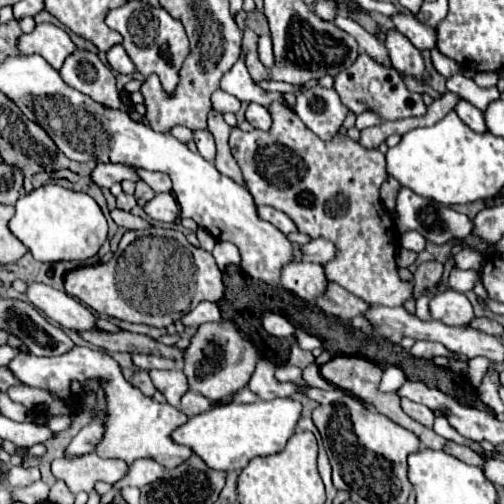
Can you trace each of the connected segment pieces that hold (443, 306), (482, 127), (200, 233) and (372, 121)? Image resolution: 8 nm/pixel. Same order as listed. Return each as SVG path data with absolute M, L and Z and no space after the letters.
M446 289L444 293L436 295L430 301L430 315L432 315L432 319L438 319L438 321L442 321L446 325L454 325L454 327L466 325L474 319L470 301L466 299L464 293L454 291L454 289Z
M464 99L454 107L454 111L458 113L458 117L460 117L460 119L462 119L462 121L472 129L472 131L478 131L478 133L488 131L486 121L484 121L484 113L478 111L474 105L466 103Z
M198 227L198 229L196 230L196 236L199 240L200 247L208 252L212 252L216 243L216 239L202 227Z
M362 113L362 115L356 117L356 129L358 131L362 131L366 127L372 127L372 125L378 125L378 123L380 123L380 119L374 113Z

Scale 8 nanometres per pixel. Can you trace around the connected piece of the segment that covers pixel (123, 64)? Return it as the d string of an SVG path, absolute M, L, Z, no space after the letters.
M114 45L112 49L108 49L106 61L108 61L108 65L110 65L114 71L124 73L124 75L130 75L130 73L136 71L136 69L134 69L134 63L130 61L130 57L126 55L126 51L124 51L122 45Z

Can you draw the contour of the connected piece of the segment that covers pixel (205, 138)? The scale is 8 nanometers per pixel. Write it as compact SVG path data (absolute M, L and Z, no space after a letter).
M194 131L194 141L196 141L196 147L198 147L198 153L214 163L216 159L216 145L214 145L214 137L210 135L210 131Z

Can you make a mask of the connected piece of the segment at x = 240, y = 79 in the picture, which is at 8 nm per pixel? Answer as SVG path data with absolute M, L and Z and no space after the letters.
M240 53L238 63L222 77L220 89L224 89L226 93L232 93L242 103L244 101L246 103L260 103L264 107L268 107L270 103L282 103L282 105L286 105L282 93L278 93L278 91L276 93L268 93L268 91L260 89L258 85L254 85L252 77L246 71L246 63L244 63L244 55L242 53Z

